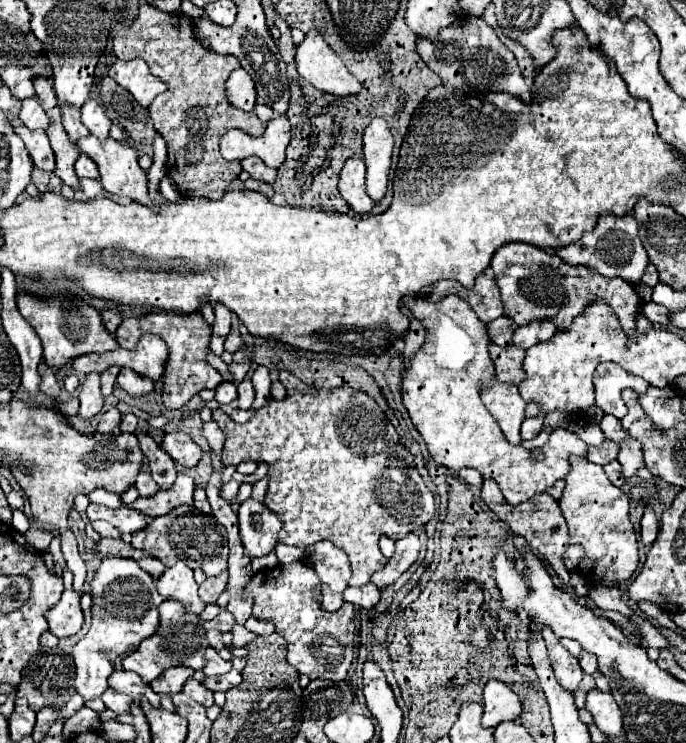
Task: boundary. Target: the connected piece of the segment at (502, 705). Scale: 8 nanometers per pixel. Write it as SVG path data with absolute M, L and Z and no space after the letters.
M490 679L484 687L484 727L496 727L502 721L512 721L520 715L520 699L518 695L502 681Z

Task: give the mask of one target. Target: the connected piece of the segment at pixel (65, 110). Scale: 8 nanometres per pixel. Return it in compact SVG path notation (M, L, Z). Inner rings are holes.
M60 101L60 111L62 111L64 129L68 131L68 135L70 135L70 139L72 139L74 143L76 143L78 137L88 135L88 129L86 129L86 127L82 125L82 121L80 121L80 109L78 109L78 107Z

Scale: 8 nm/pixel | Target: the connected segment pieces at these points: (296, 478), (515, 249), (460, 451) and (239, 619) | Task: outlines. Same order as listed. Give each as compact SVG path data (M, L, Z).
M280 371L280 381L288 391L286 399L270 399L246 423L236 423L222 409L212 411L212 420L224 425L227 435L221 461L224 466L238 465L242 461L266 461L270 485L264 503L278 513L284 523L280 541L296 547L308 547L322 539L332 541L350 559L350 585L366 585L372 573L386 565L386 559L378 549L380 535L402 539L420 525L426 525L434 517L434 495L424 485L414 465L414 455L400 443L394 425L368 395L360 391L356 395L350 387L318 391L302 383L290 371Z
M508 243L500 247L490 267L494 269L496 285L502 293L504 315L508 315L516 325L528 325L534 321L552 321L556 331L568 331L572 321L588 309L590 303L602 299L618 317L620 327L626 337L636 335L636 317L642 309L642 299L636 291L636 285L616 277L608 279L586 265L568 265L550 251L536 249L524 243Z
M448 295L438 303L424 301L420 297L418 299L404 297L402 301L410 307L410 311L420 321L424 321L424 327L426 327L426 343L424 343L420 355L416 355L412 359L412 363L406 367L406 373L402 375L402 399L404 399L404 405L410 413L414 427L420 431L420 435L426 441L428 453L432 455L432 459L438 465L444 465L444 467L454 469L454 471L460 471L462 467L474 467L484 477L490 477L500 485L508 503L518 505L518 503L532 499L534 495L548 491L558 479L562 479L570 471L568 457L572 453L586 457L588 445L576 434L564 428L552 431L547 443L540 448L545 454L545 458L540 461L528 459L528 449L522 445L508 443L508 439L504 437L500 427L494 423L490 411L484 407L482 397L480 397L480 383L492 383L496 379L494 363L492 363L490 353L488 353L488 347L492 345L492 341L488 337L486 323L482 323L476 317L476 313L468 307L468 303L464 303L458 295Z
M232 595L230 603L228 603L228 611L234 615L236 623L244 625L246 619L252 615L252 603L248 603L248 599L240 599L238 595Z

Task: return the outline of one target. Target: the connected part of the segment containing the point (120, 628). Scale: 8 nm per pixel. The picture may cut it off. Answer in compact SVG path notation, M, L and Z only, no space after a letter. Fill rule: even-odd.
M106 555L90 581L92 587L92 625L90 631L74 645L72 659L76 665L76 691L88 699L98 699L108 689L108 675L114 671L114 661L132 649L136 649L144 639L152 637L160 627L158 607L166 597L156 591L156 581L150 573L126 557Z

